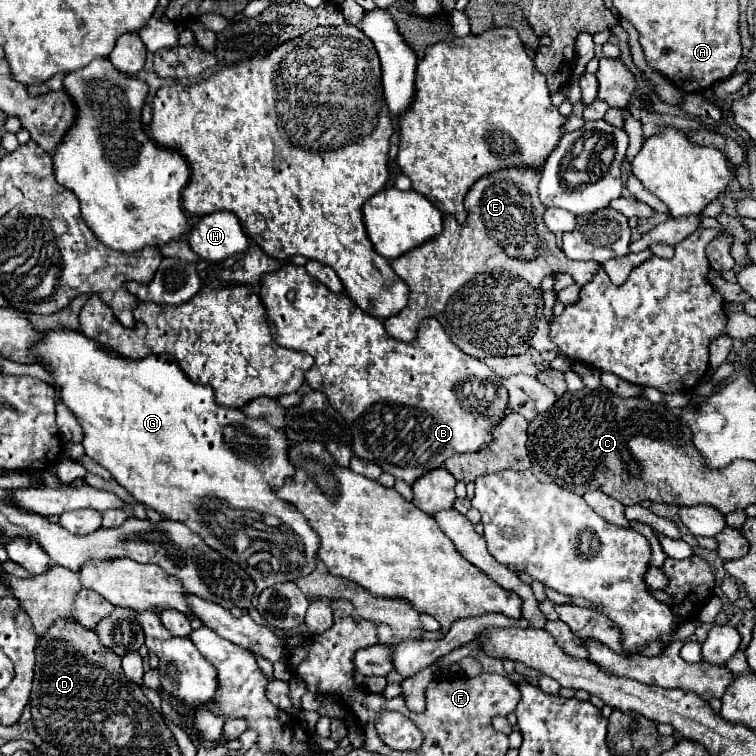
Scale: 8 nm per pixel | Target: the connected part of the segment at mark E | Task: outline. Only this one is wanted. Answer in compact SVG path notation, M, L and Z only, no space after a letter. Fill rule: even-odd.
M518 166L496 170L484 178L478 178L464 198L468 212L466 226L458 224L456 218L448 218L446 214L444 234L440 234L440 238L432 238L432 242L424 242L424 246L416 246L416 250L392 260L392 270L408 284L410 290L406 308L384 320L384 328L392 338L412 342L420 322L424 318L436 318L444 326L450 340L464 354L474 358L516 356L530 348L530 338L536 332L536 324L544 308L540 292L542 278L550 276L552 272L568 272L578 286L584 286L600 268L596 262L572 262L558 248L554 234L542 222L546 208L538 198L538 182L540 170Z

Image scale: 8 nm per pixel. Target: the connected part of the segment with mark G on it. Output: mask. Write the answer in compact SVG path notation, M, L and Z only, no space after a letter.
M70 330L46 332L36 350L44 368L54 376L54 388L60 392L60 400L76 414L84 428L86 456L104 466L146 508L170 520L184 522L200 534L212 550L236 562L256 580L258 594L278 582L294 582L316 568L318 534L310 528L304 514L274 494L276 488L294 478L294 466L288 462L288 440L282 430L264 420L248 418L242 410L220 406L214 390L188 380L176 358L168 354L128 360L104 352L84 334Z

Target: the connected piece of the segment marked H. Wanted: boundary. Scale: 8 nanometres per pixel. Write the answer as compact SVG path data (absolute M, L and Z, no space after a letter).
M212 212L198 218L188 232L188 244L198 256L212 262L228 256L240 258L250 246L232 212Z

